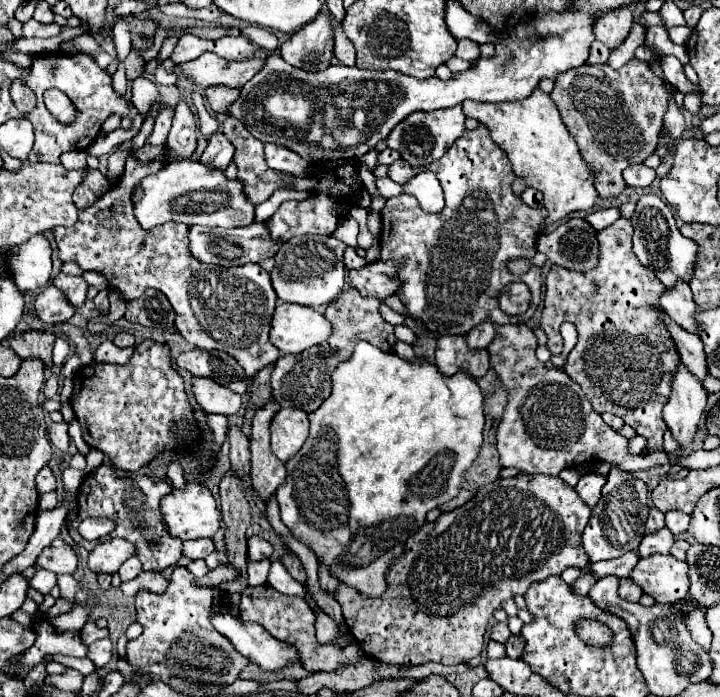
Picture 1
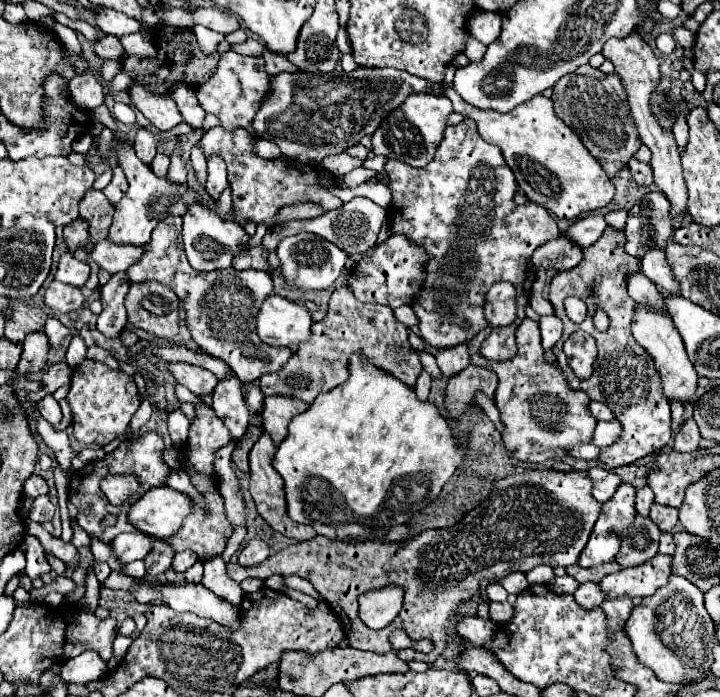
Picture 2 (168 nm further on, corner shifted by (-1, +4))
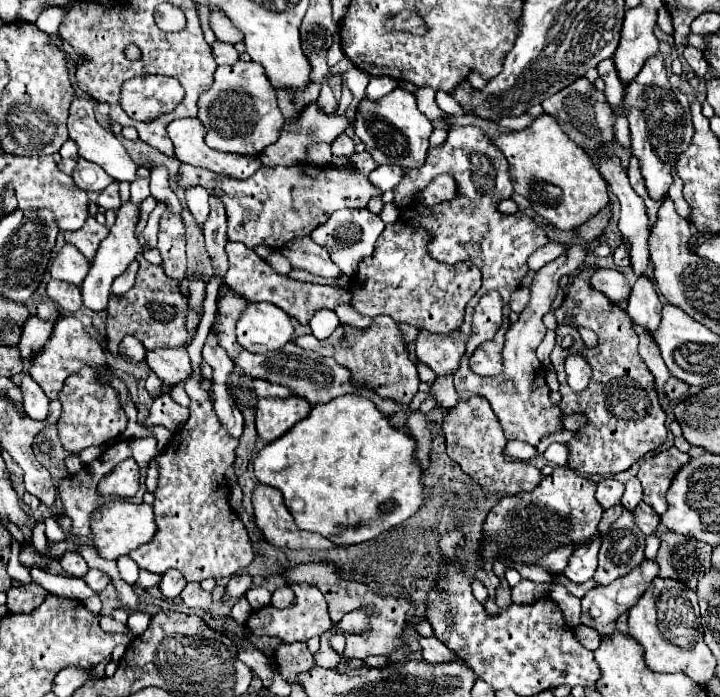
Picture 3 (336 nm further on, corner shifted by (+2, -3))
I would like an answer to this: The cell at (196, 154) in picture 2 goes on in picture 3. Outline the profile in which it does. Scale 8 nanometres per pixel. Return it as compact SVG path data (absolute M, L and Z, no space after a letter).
M193 187L193 189L187 189L187 207L197 223L197 227L203 229L203 223L207 221L207 215L209 215L209 201L207 201L207 191L205 189L199 189L199 187Z

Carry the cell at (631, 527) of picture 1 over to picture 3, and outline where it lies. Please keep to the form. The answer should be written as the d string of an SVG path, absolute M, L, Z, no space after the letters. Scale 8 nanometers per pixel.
M593 541L593 543L585 543L583 547L579 547L571 557L569 563L563 571L563 575L573 581L573 583L583 583L587 579L593 577L593 571L597 569L597 551L599 551L599 543L601 541Z

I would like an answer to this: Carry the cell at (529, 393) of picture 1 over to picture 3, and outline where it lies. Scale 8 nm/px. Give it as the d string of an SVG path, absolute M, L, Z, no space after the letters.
M611 205L603 207L601 211L597 211L591 219L587 219L585 223L581 223L577 227L577 237L569 243L567 251L557 257L555 261L547 263L545 267L541 267L535 277L533 277L533 283L529 285L529 291L531 291L531 299L527 303L527 307L519 313L519 319L517 323L513 323L505 335L505 345L503 345L503 371L499 375L493 375L493 377L481 377L481 375L475 375L469 367L469 357L473 355L473 349L475 349L475 343L473 339L467 341L467 353L463 355L461 359L461 367L457 369L457 373L453 375L453 383L455 383L455 391L459 395L459 399L471 399L475 395L479 397L485 397L493 409L493 413L497 415L503 431L505 431L505 437L511 441L511 439L517 439L517 441L525 441L529 445L537 445L541 437L545 435L551 435L561 427L561 411L559 407L553 407L551 401L549 401L549 387L545 383L545 371L535 355L535 349L537 345L543 341L547 329L543 325L543 315L549 313L551 309L551 303L557 295L557 289L559 289L559 279L563 275L571 275L575 273L577 269L583 267L585 263L585 257L587 257L587 247L591 241L595 241L597 237L601 237L607 229L607 223L611 221Z

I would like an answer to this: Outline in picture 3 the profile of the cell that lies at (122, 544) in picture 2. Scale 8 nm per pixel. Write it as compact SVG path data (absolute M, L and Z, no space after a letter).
M211 277L203 301L201 325L195 339L187 347L191 357L191 375L185 381L185 391L191 399L191 417L183 425L183 429L171 437L167 449L155 457L155 463L159 467L159 483L153 503L157 531L149 543L129 553L141 569L157 575L163 575L169 569L177 569L183 573L185 581L197 583L201 583L203 579L221 581L225 577L237 575L239 571L247 569L255 559L255 553L249 547L249 539L245 537L245 527L241 527L241 521L227 501L229 491L225 481L225 469L233 465L235 447L239 441L221 427L207 391L201 389L201 347L215 317L217 287L217 279Z

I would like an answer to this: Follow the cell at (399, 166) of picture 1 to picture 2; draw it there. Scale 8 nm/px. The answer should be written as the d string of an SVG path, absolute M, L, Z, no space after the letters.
M466 118L464 122L450 126L444 134L444 140L434 156L434 160L424 168L412 168L400 160L386 160L386 176L390 178L390 190L392 190L392 204L388 206L390 216L390 230L392 234L406 236L412 244L422 246L430 260L426 264L426 280L418 296L414 296L412 310L418 316L418 328L420 336L426 344L436 348L450 348L452 344L468 342L474 338L480 330L488 326L488 320L484 316L484 302L486 292L496 284L498 280L508 280L514 286L518 286L518 314L524 314L528 306L530 286L534 282L534 264L532 264L532 252L552 240L554 236L560 236L560 230L556 226L556 220L550 216L550 212L536 204L514 204L516 194L516 180L508 164L504 164L500 148L486 144L478 130L476 122Z

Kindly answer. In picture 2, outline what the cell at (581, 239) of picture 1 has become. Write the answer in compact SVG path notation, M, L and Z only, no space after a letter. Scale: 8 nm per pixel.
M560 234L556 240L548 240L546 244L538 246L533 253L532 262L536 266L552 266L554 270L570 270L582 262L582 248Z

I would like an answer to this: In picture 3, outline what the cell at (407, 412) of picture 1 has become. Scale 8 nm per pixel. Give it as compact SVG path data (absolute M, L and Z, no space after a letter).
M345 395L329 401L327 405L315 405L307 419L273 443L267 443L253 459L253 469L259 483L281 491L299 529L321 533L337 547L347 547L377 537L409 519L421 507L421 467L415 463L413 453L415 441L405 429L391 427L389 417L385 417L375 403L359 395Z

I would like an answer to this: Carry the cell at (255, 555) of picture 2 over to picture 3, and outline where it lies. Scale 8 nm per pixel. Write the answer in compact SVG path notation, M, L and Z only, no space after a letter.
M245 573L245 575L233 575L231 581L227 583L225 587L225 593L223 593L223 599L221 601L229 601L229 599L239 599L245 595L245 591L251 587L251 577Z

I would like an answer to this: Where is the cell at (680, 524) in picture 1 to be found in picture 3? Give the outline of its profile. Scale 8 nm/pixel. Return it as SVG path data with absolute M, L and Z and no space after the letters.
M639 503L631 513L633 513L633 517L635 517L637 527L639 527L639 529L641 529L641 533L645 533L645 535L655 533L657 525L661 523L659 515L657 515L649 505L645 505L645 503Z

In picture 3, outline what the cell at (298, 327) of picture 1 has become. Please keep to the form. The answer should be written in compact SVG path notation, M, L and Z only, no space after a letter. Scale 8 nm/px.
M249 303L235 325L237 341L251 353L281 349L293 335L291 317L269 303Z

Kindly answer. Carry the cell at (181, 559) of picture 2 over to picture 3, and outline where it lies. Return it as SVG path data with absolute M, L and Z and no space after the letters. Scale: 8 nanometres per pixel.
M167 571L159 583L159 589L161 589L161 595L165 599L175 599L185 587L185 579L179 571Z

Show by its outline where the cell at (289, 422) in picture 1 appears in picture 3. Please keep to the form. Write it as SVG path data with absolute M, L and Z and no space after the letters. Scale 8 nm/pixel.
M295 395L287 399L259 399L255 407L257 433L265 443L271 443L287 433L295 423L305 419L309 411L311 405L305 403L305 399L297 399Z

